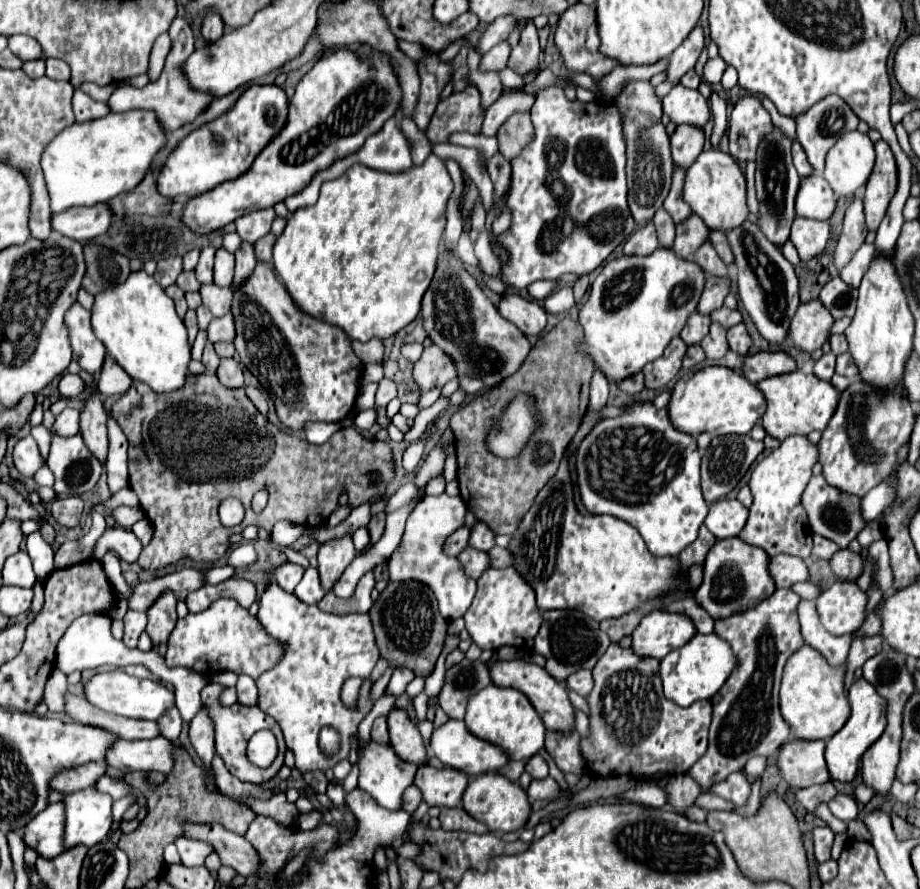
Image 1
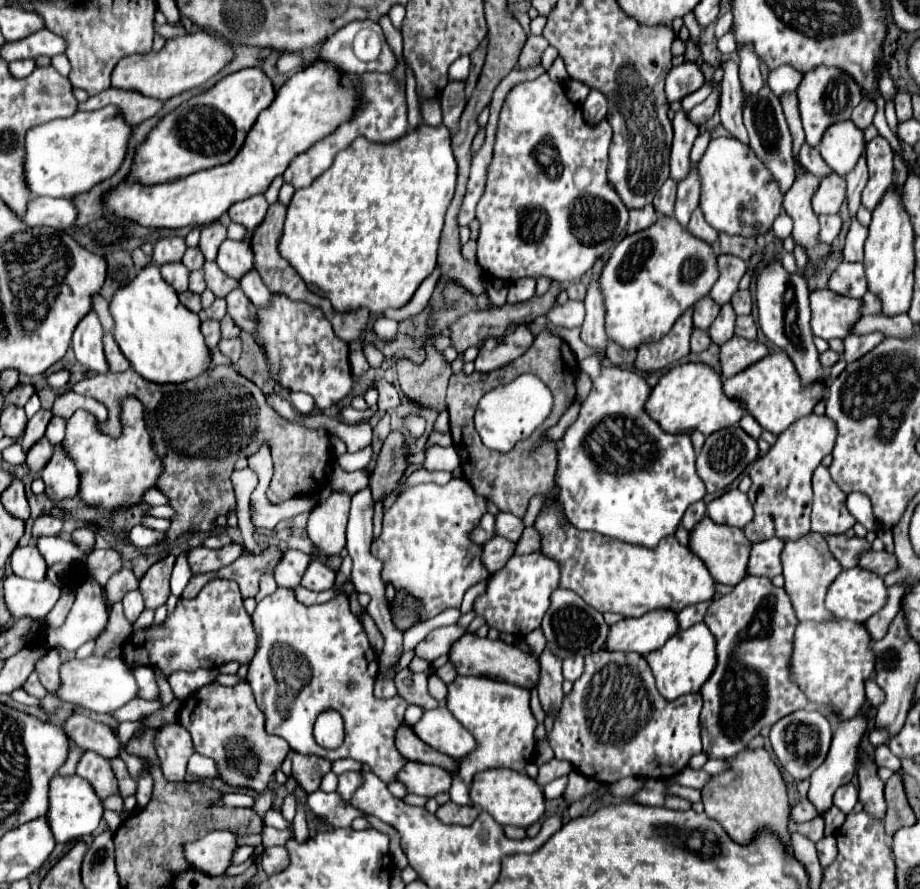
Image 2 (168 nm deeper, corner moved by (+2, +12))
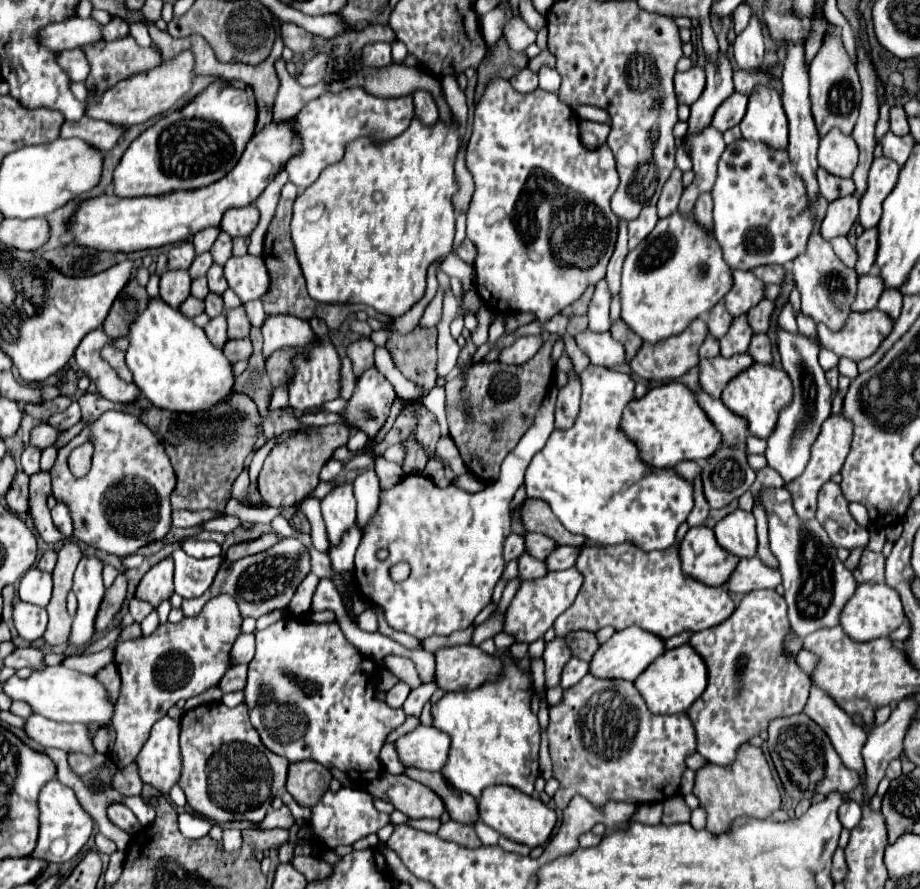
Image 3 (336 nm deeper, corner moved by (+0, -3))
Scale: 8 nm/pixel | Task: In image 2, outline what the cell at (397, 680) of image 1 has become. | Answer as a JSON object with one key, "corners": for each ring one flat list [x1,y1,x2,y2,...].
{"corners":[[450,625,450,627,440,627,440,629,434,629,424,641,420,641,416,645,416,655,428,659,428,661,434,661,438,659,440,655,446,655,450,651,450,645,460,637,464,635,468,629,466,627,460,627,460,625]]}

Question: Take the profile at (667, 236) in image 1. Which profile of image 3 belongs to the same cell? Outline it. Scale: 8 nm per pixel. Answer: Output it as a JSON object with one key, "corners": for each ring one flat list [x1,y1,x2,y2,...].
{"corners":[[676,168,672,172,672,176,668,178,668,182,664,184,660,200,658,200,658,216,660,218,666,218,666,216,670,216,670,214,674,214,678,210,682,188,684,188,682,186,682,172]]}

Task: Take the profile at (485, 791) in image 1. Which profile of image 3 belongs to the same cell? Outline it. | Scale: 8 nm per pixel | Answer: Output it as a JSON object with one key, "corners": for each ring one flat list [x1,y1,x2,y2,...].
{"corners":[[512,786,484,788,482,796,478,798,478,814,484,824,500,832,504,838,518,844,526,844,530,848,542,846,550,838,552,828,556,824,556,812,552,808,548,808,538,796,528,796]]}

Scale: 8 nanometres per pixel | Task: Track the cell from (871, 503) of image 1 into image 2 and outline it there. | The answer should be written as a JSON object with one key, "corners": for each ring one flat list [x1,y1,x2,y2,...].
{"corners":[[850,493,848,495,848,511,856,517,858,523,862,523,868,531,876,531,876,519,872,515,870,499,864,493]]}

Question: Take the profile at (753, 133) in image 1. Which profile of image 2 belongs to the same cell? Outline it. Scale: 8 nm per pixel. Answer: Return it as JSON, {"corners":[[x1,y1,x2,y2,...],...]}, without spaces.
{"corners":[[738,45,736,49,738,57,740,57,740,81,744,87,746,95,758,93,764,85,762,73,760,73,760,61,758,55,754,53,754,49,750,49,750,45]]}

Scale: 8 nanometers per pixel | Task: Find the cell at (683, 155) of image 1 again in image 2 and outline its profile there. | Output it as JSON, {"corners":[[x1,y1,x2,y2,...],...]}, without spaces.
{"corners":[[712,89,712,93,708,95,706,101,702,101,702,103,696,105,692,111,688,111,690,121,694,121,696,125,704,125,704,123,716,113,718,103,720,103,720,91,718,91,718,89]]}

